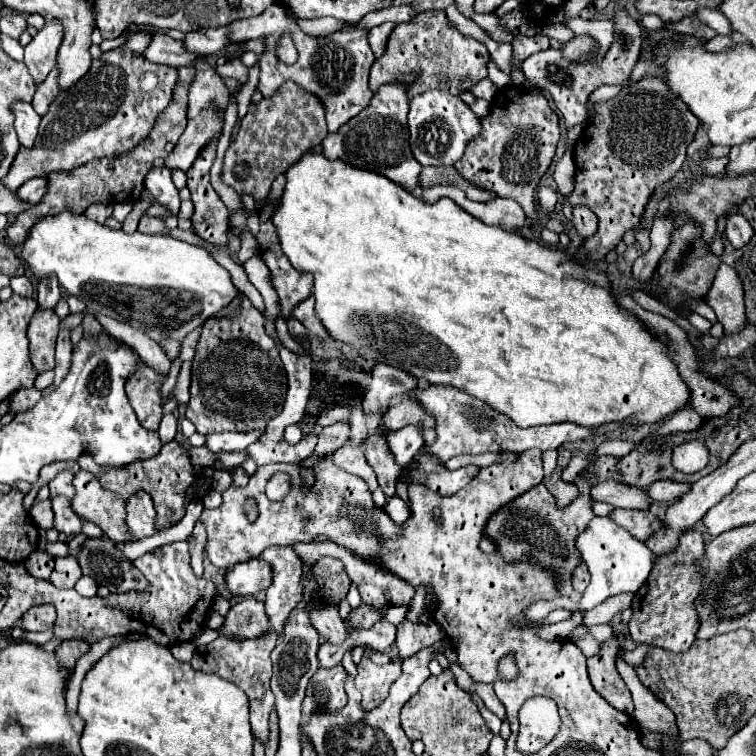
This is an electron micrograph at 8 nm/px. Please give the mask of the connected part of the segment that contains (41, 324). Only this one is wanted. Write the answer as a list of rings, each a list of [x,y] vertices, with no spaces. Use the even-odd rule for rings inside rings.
[[[37,309],[31,323],[29,323],[29,347],[31,347],[31,361],[37,371],[47,371],[55,367],[55,339],[59,331],[61,319],[55,315],[53,309]]]

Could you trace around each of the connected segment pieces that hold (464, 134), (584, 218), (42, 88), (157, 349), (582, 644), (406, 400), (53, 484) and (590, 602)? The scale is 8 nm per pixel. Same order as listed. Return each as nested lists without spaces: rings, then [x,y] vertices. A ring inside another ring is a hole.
[[[433,89],[411,99],[409,133],[411,151],[421,165],[453,165],[457,159],[461,159],[469,139],[481,133],[481,121],[459,97]]]
[[[583,205],[573,207],[571,223],[575,225],[581,237],[591,237],[597,231],[597,215],[589,207],[583,207]]]
[[[53,69],[47,79],[43,83],[37,85],[37,91],[35,91],[35,97],[31,101],[33,109],[43,117],[49,109],[49,105],[53,103],[53,99],[59,95],[59,87],[57,87],[57,69]]]
[[[94,313],[94,316],[112,337],[131,345],[160,377],[167,376],[172,362],[157,342],[145,335],[140,329],[133,328],[127,323],[121,323],[121,321],[99,313]]]
[[[569,635],[567,637],[569,641],[573,641],[587,657],[591,657],[591,655],[595,655],[597,651],[599,651],[599,641],[595,639],[595,637],[591,637],[591,635],[581,635],[579,639],[575,639],[573,635]]]
[[[405,395],[399,403],[395,403],[393,407],[389,407],[383,413],[381,429],[385,435],[389,435],[389,433],[395,433],[407,425],[433,427],[433,419],[429,419],[429,415],[425,415],[425,411],[421,411],[415,405],[415,399],[411,395]]]
[[[61,471],[55,475],[55,479],[49,481],[49,489],[51,489],[51,497],[53,495],[65,495],[69,499],[73,499],[75,495],[75,489],[71,485],[73,481],[73,473],[71,471]]]
[[[595,517],[589,527],[577,537],[577,547],[583,555],[583,561],[587,563],[587,569],[591,573],[591,583],[585,589],[581,601],[577,603],[577,609],[589,611],[595,605],[603,603],[611,595],[619,595],[625,591],[635,593],[649,577],[653,563],[655,563],[655,553],[641,541],[633,539],[623,527],[617,527],[609,517]]]

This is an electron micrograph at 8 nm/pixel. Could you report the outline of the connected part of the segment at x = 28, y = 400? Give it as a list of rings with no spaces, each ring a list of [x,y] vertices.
[[[35,387],[31,389],[21,389],[17,391],[17,395],[11,395],[9,399],[9,411],[11,413],[23,413],[33,409],[33,405],[41,399],[41,391],[37,391]]]

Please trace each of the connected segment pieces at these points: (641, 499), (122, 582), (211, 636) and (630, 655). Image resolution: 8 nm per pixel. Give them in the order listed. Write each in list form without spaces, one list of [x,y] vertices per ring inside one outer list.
[[[601,481],[591,487],[589,497],[593,501],[611,503],[621,509],[649,509],[649,495],[643,489],[625,487],[617,481]]]
[[[107,537],[85,539],[77,561],[83,569],[83,575],[95,579],[97,585],[107,587],[111,593],[145,589],[145,577]]]
[[[203,629],[195,639],[193,639],[193,645],[195,647],[201,647],[201,645],[209,645],[211,641],[215,641],[219,637],[219,631],[215,629]]]
[[[637,645],[633,651],[619,651],[617,653],[617,659],[623,659],[625,663],[629,663],[629,665],[637,665],[637,663],[641,663],[641,659],[643,659],[643,655],[647,655],[647,651],[651,649],[651,645]]]

